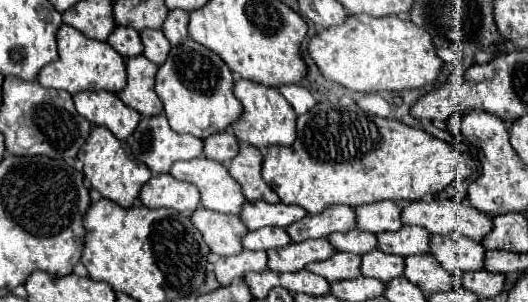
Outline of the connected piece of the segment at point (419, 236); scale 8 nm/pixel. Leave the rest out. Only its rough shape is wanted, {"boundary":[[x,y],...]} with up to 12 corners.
{"boundary":[[420,226],[380,232],[378,248],[396,256],[432,254]]}

